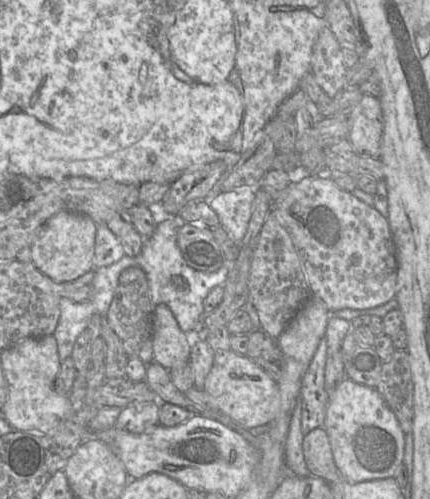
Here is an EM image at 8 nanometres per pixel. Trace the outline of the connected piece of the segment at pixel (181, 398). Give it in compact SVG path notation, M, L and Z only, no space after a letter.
M156 362L147 365L144 382L160 403L169 403L192 409L193 404L171 382L169 371Z

